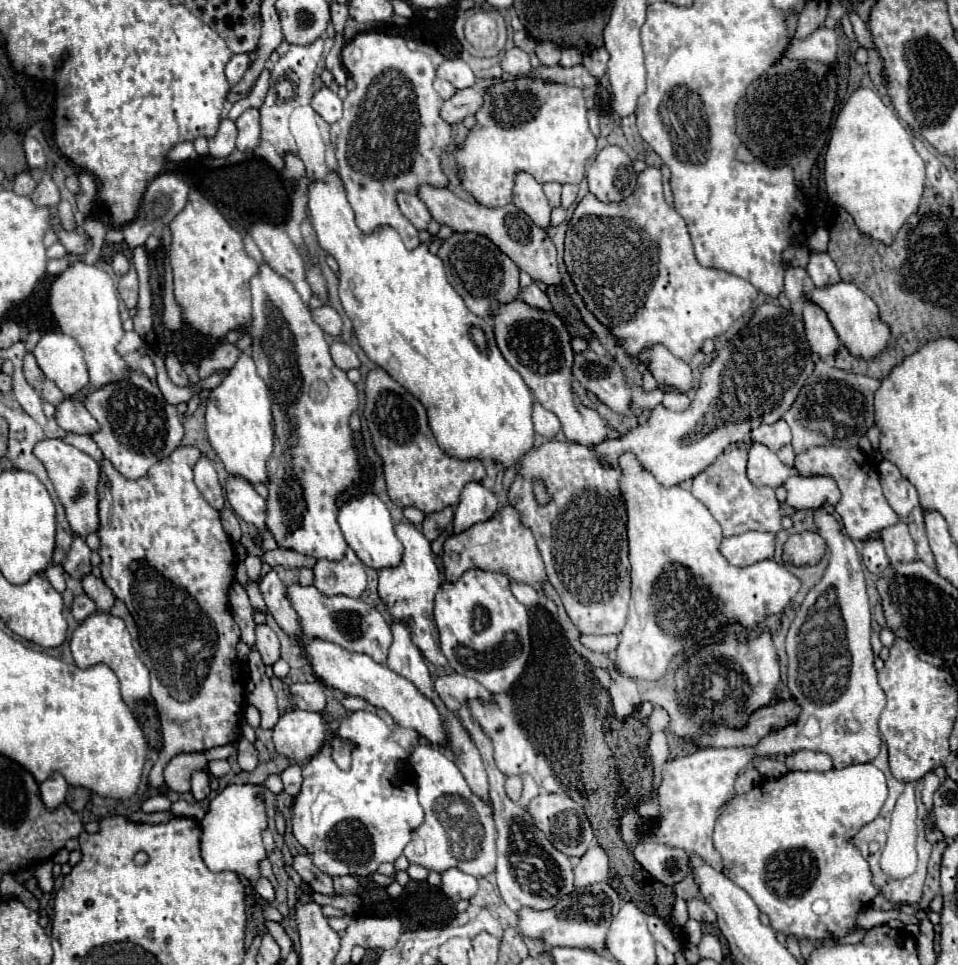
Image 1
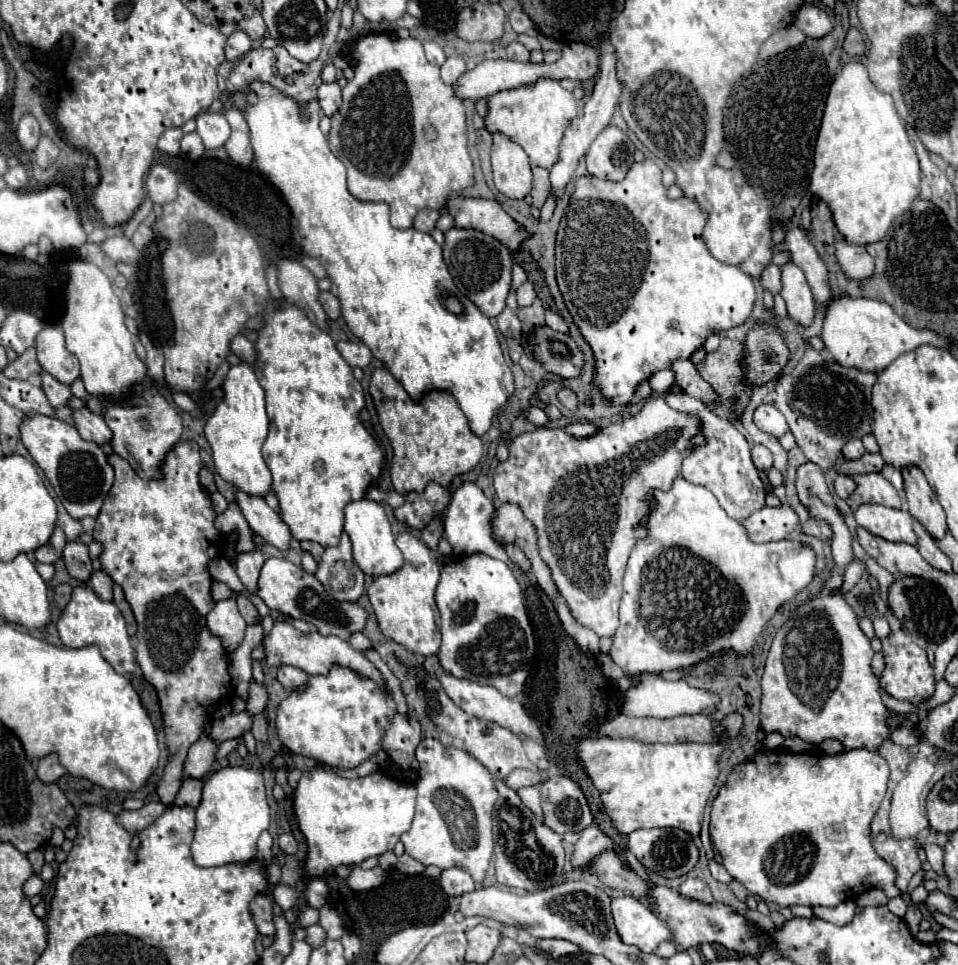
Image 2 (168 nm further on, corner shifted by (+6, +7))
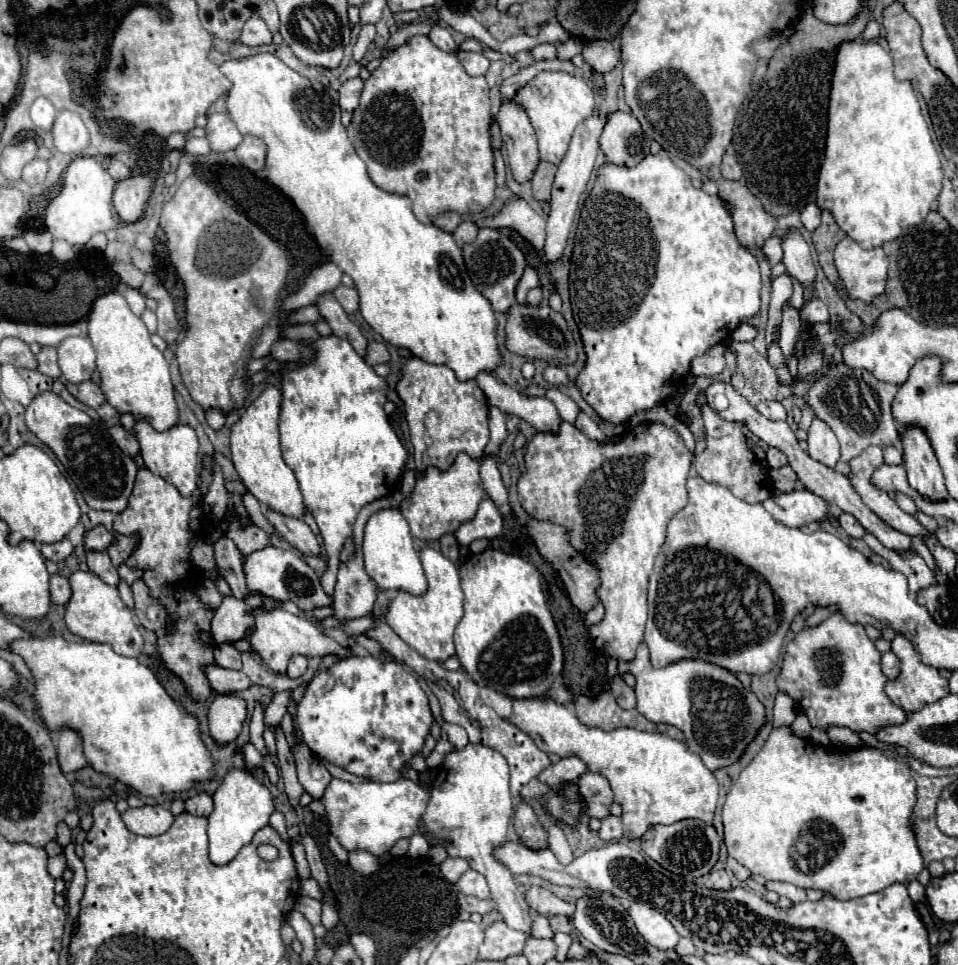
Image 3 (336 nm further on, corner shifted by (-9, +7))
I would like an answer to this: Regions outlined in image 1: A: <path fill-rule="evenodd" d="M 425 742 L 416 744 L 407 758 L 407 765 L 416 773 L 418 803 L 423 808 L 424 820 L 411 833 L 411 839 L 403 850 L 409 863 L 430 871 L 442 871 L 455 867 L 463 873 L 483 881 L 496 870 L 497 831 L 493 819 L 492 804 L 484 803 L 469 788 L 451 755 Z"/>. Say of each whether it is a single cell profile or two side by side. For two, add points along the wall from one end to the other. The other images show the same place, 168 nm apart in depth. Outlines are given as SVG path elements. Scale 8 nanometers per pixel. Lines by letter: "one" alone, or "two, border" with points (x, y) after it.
A: one

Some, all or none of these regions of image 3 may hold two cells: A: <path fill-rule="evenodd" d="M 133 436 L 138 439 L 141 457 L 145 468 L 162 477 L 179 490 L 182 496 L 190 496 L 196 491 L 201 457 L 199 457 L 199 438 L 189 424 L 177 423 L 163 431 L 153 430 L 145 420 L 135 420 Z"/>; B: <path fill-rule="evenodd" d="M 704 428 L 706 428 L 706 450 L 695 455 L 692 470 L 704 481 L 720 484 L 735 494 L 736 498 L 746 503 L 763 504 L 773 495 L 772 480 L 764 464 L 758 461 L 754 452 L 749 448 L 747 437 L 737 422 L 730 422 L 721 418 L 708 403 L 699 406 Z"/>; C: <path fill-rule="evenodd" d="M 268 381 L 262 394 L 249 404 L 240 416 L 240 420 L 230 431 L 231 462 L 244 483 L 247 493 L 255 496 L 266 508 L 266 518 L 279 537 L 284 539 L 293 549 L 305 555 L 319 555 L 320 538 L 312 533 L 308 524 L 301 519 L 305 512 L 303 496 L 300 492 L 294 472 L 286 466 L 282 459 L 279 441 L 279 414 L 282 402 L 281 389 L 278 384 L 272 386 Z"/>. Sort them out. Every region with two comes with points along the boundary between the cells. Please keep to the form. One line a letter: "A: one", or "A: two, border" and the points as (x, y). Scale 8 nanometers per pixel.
A: one
B: one
C: two, border (266, 509), (275, 509), (300, 519)

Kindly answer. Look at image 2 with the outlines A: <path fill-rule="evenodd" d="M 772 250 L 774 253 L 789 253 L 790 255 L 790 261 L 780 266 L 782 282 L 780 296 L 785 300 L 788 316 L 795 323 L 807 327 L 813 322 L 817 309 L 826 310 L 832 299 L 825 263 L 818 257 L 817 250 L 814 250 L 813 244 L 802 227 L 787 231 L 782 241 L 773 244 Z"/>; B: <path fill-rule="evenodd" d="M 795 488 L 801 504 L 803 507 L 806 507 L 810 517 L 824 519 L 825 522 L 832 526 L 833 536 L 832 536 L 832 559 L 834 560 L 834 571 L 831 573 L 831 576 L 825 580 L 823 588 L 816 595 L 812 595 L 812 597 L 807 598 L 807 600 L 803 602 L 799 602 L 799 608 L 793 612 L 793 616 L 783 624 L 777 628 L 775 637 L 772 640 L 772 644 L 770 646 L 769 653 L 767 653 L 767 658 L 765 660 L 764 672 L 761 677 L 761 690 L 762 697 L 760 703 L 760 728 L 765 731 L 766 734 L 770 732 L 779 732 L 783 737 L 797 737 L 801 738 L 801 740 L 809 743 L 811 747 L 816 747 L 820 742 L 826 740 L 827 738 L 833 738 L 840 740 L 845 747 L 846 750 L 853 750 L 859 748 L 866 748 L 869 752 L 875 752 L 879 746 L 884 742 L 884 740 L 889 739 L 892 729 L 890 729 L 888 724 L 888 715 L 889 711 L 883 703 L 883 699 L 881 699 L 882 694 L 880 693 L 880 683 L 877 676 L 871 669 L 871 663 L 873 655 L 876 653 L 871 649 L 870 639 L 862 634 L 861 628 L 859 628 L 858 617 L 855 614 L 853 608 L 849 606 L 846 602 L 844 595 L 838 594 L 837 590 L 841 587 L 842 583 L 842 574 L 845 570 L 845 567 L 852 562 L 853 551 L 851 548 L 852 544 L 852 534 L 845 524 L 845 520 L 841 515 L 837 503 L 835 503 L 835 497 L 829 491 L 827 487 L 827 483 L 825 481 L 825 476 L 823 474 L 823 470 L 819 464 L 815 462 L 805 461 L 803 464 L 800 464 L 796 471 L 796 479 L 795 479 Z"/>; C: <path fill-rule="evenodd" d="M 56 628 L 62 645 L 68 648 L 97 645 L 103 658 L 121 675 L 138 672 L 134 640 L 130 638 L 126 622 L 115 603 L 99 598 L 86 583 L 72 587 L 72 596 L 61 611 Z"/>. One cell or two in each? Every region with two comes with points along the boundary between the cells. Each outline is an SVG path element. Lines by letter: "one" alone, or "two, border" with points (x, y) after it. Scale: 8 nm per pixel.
A: two, border (790, 261), (804, 274), (817, 308)
B: one
C: one

